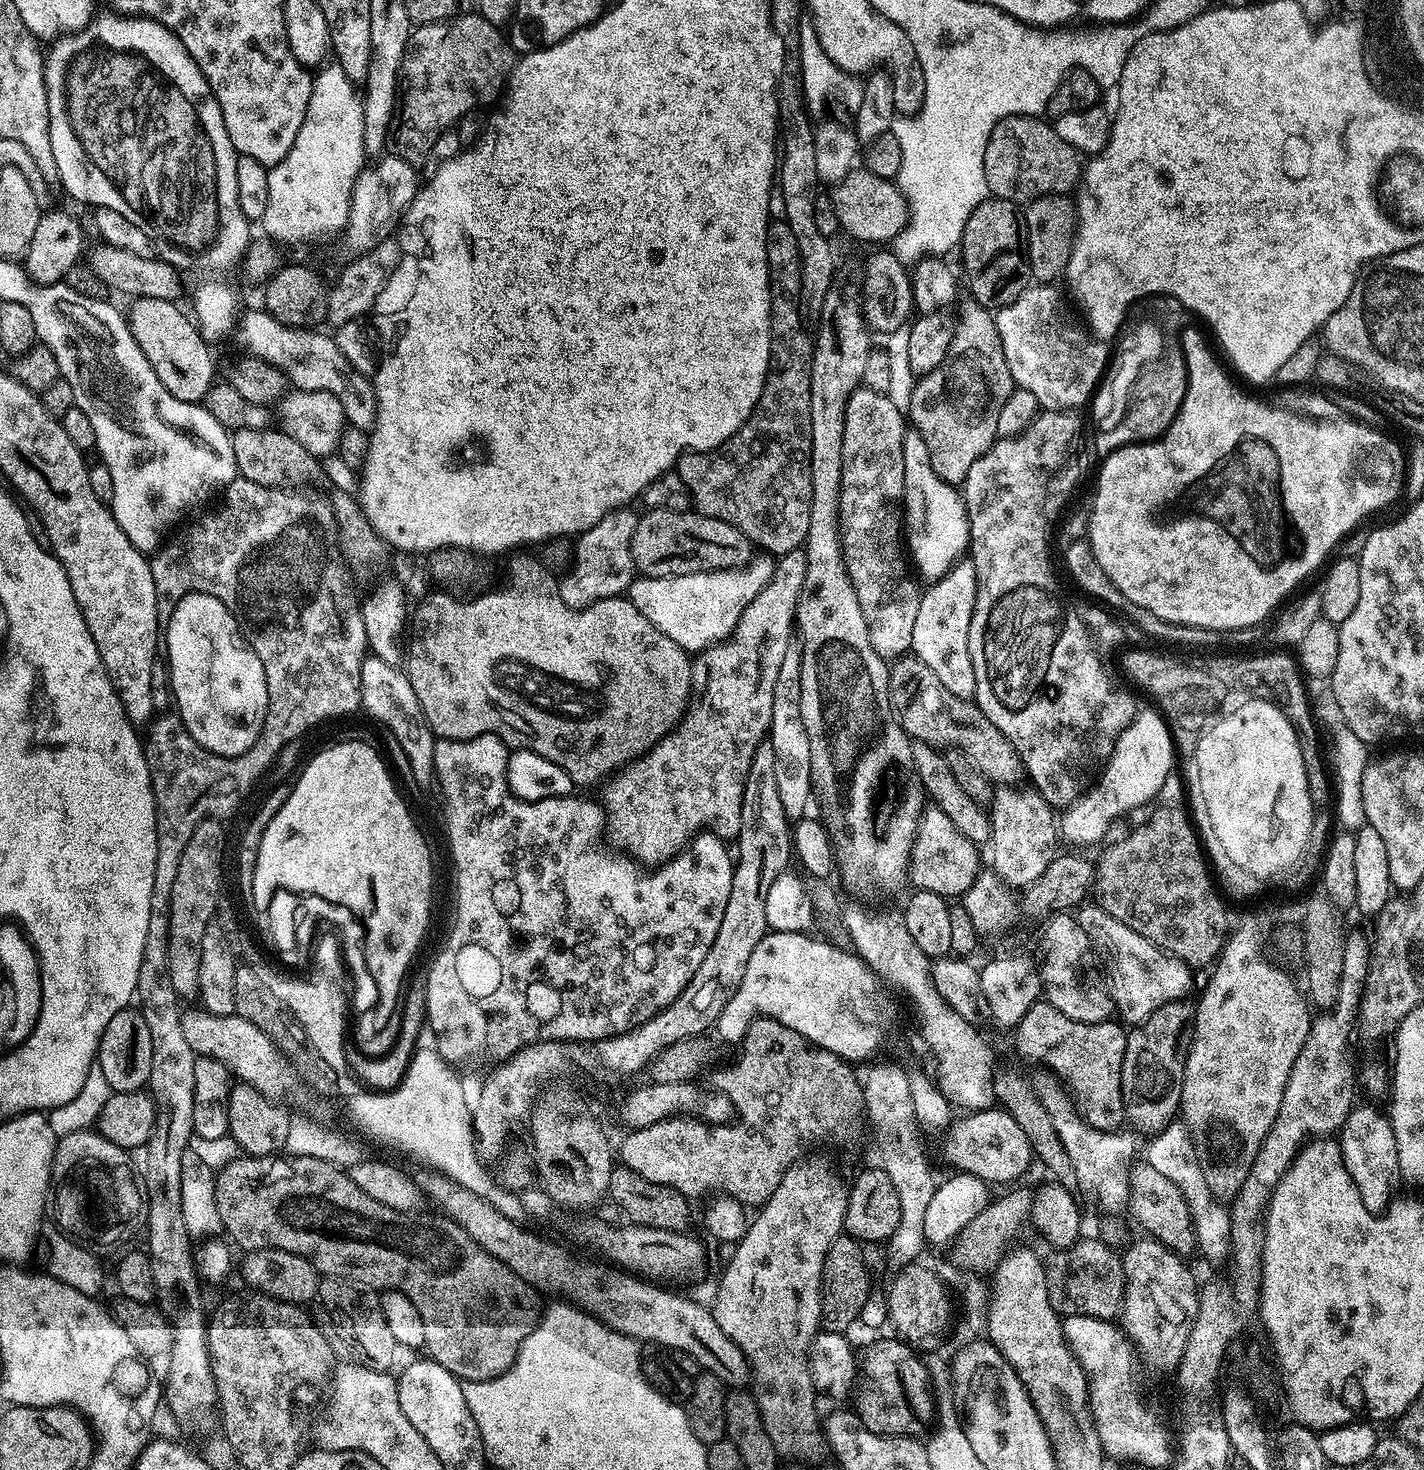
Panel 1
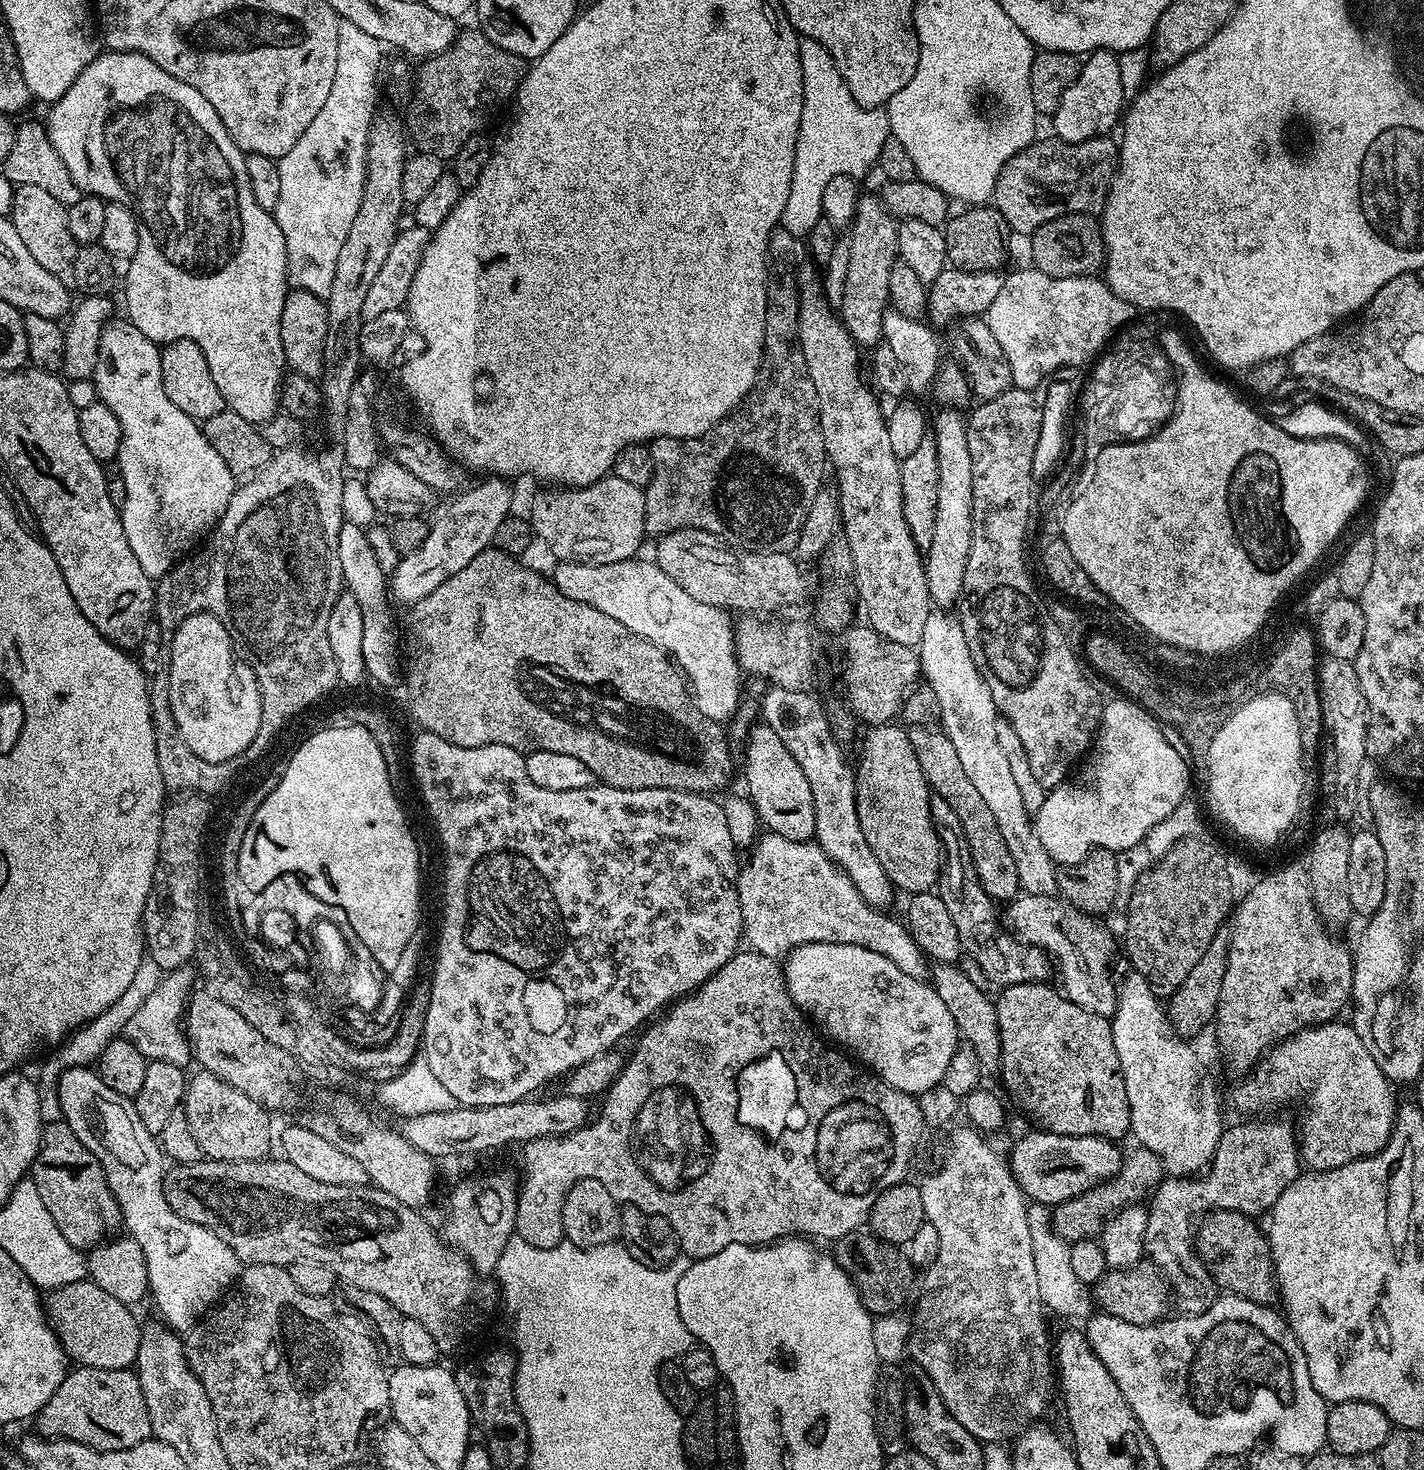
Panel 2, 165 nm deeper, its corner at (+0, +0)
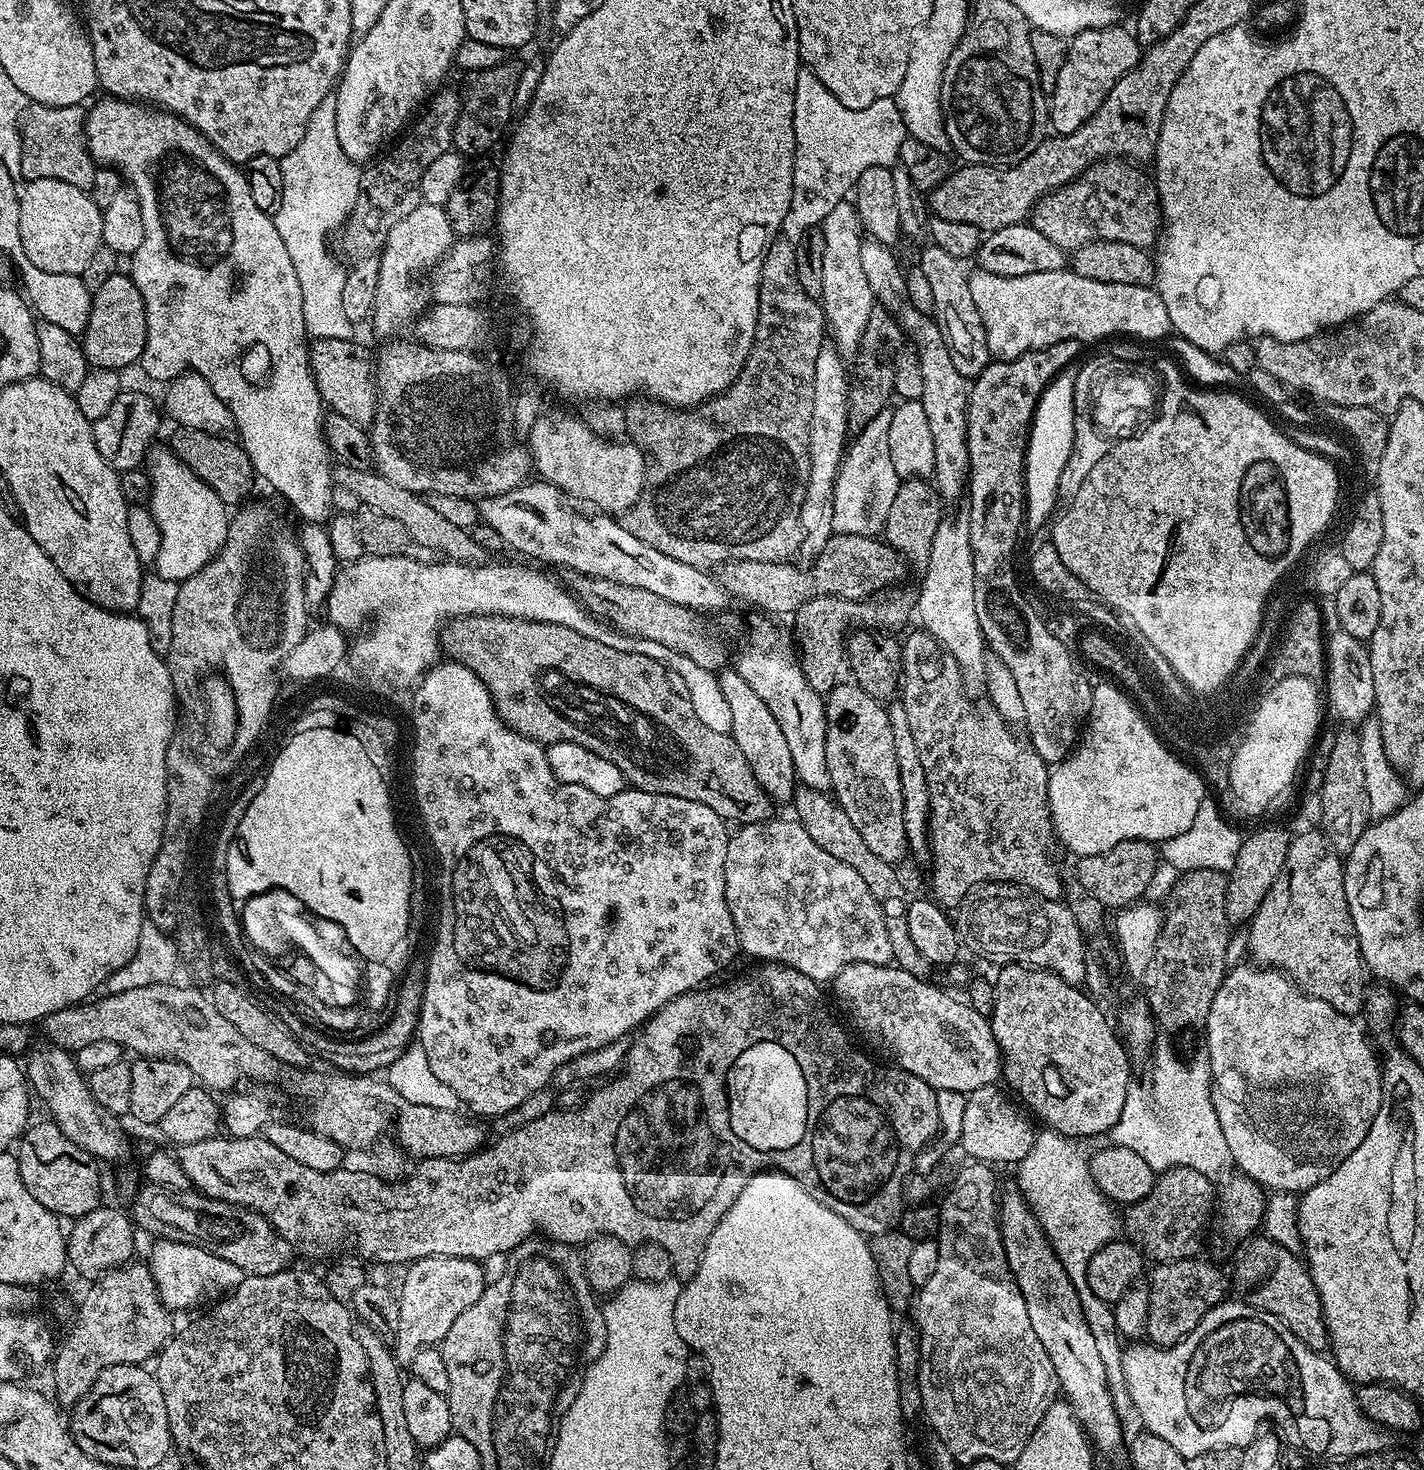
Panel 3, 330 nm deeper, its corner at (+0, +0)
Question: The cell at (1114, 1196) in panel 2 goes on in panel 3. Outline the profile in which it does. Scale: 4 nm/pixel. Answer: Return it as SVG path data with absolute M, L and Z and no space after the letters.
M1186 1166L1168 1168L1156 1177L1156 1185L1142 1198L1129 1207L1122 1216L1122 1232L1132 1241L1143 1255L1152 1262L1169 1260L1186 1260L1197 1255L1202 1242L1202 1234L1192 1232L1188 1236L1188 1228L1196 1228L1196 1224L1188 1224L1188 1216L1196 1212L1196 1220L1207 1225L1214 1212L1213 1181L1198 1170L1190 1170Z

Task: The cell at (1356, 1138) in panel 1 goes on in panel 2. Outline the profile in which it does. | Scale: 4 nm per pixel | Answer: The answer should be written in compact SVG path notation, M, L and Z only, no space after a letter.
M1340 1023L1309 1026L1297 1032L1295 1036L1279 1041L1268 1049L1263 1059L1241 1079L1245 1080L1232 1092L1232 1104L1238 1111L1260 1114L1263 1113L1260 1112L1263 1108L1272 1108L1275 1104L1296 1100L1303 1094L1304 1088L1312 1088L1308 1092L1304 1125L1299 1125L1298 1128L1298 1143L1303 1167L1313 1172L1329 1172L1338 1166L1346 1166L1346 1162L1377 1156L1388 1145L1392 1127L1396 1125L1398 1099L1396 1100L1395 1094L1392 1093L1394 1085L1388 1079L1387 1071L1380 1068L1374 1058L1370 1058L1370 1050L1362 1046L1351 1023Z

